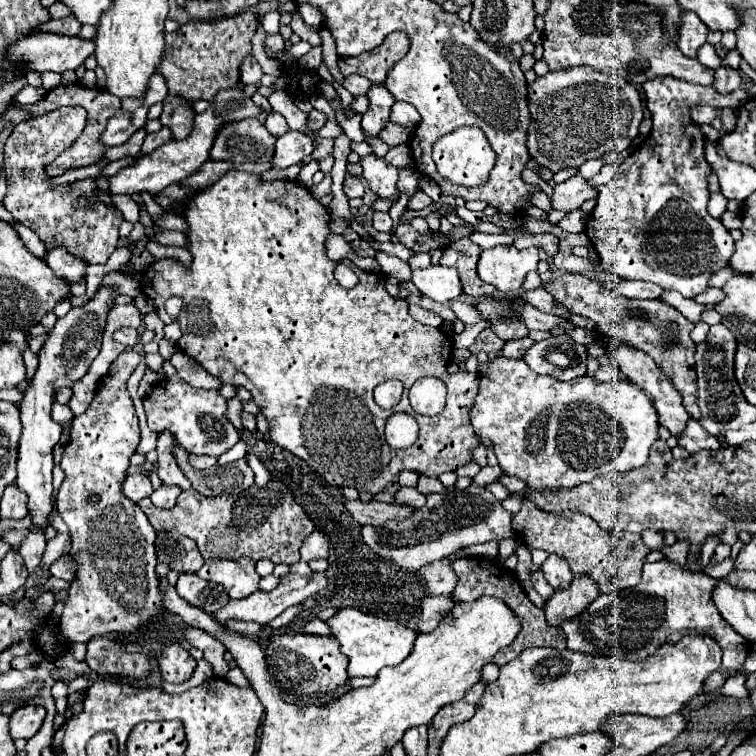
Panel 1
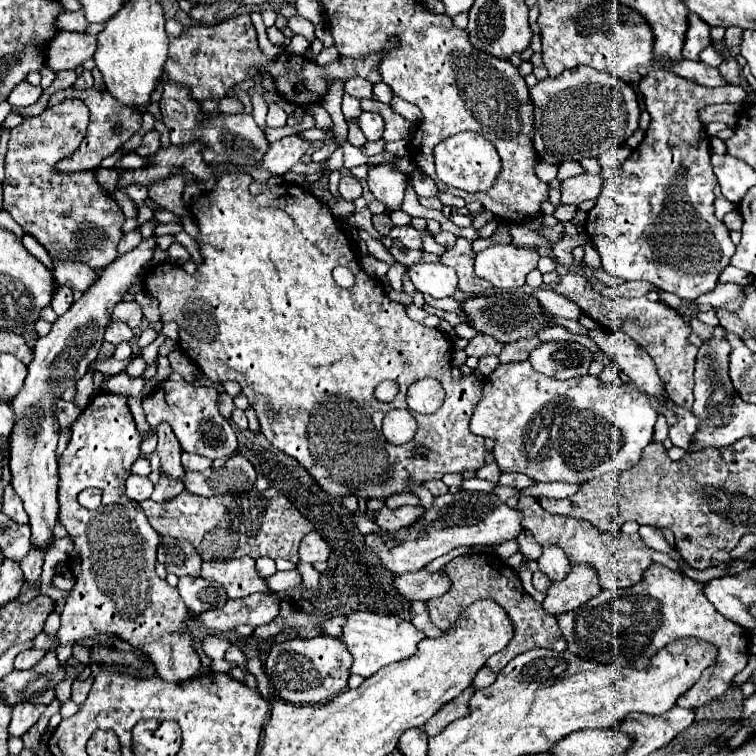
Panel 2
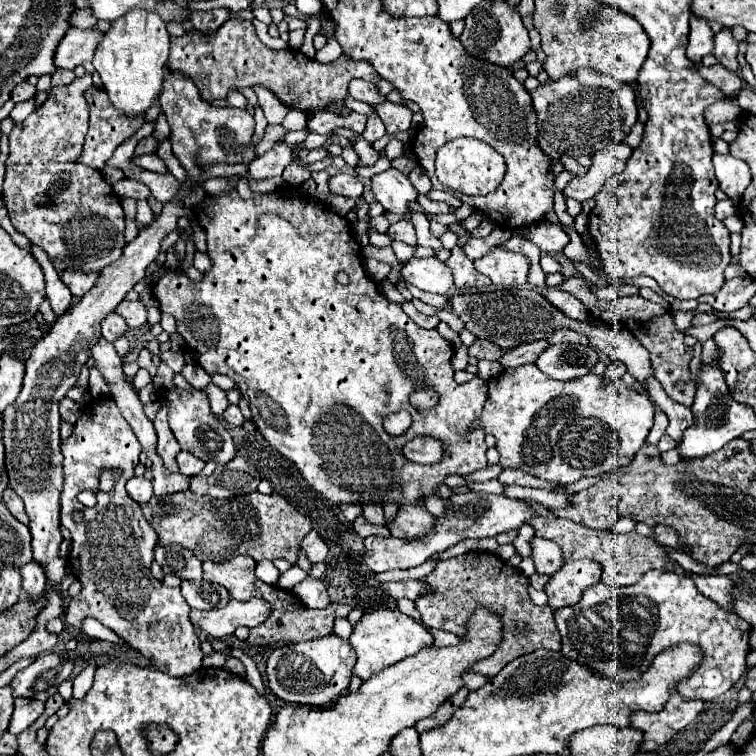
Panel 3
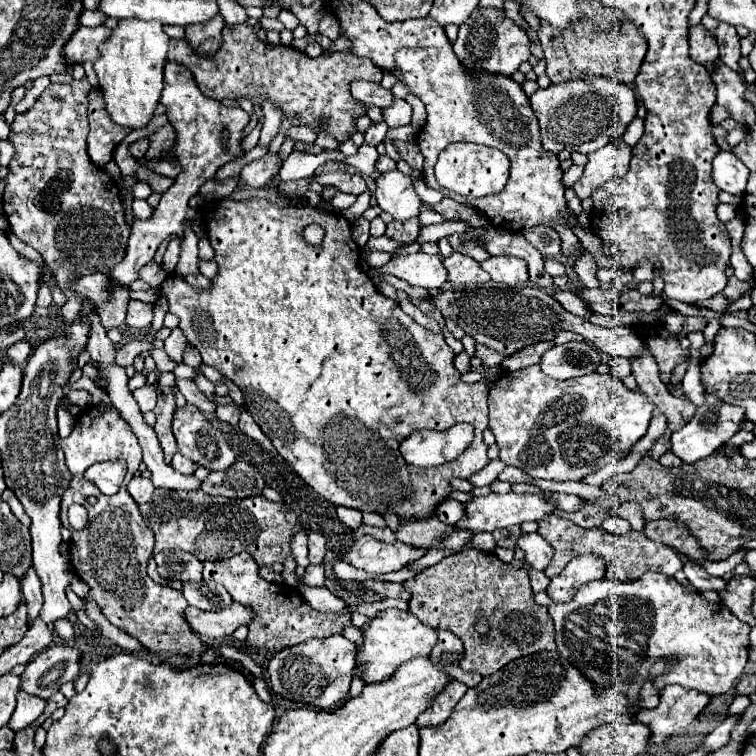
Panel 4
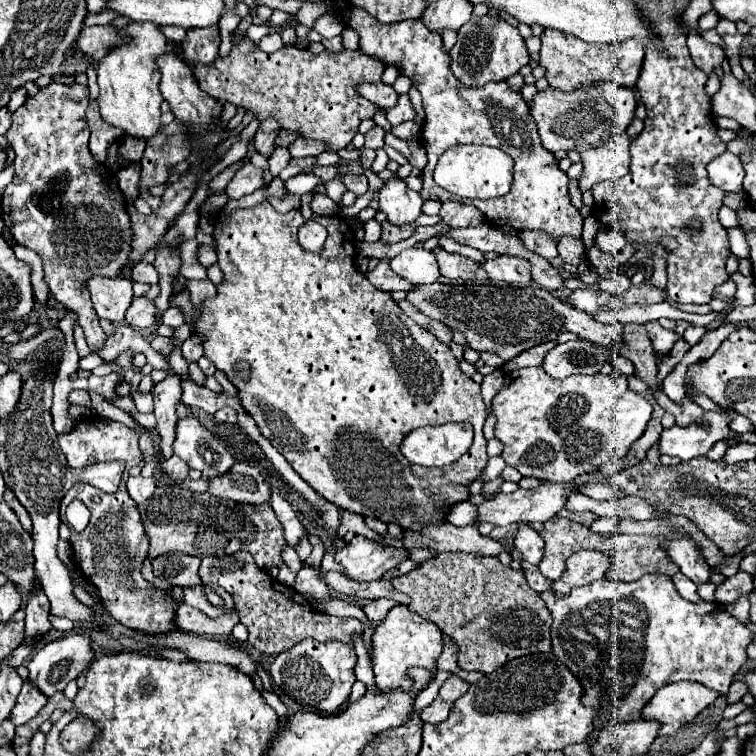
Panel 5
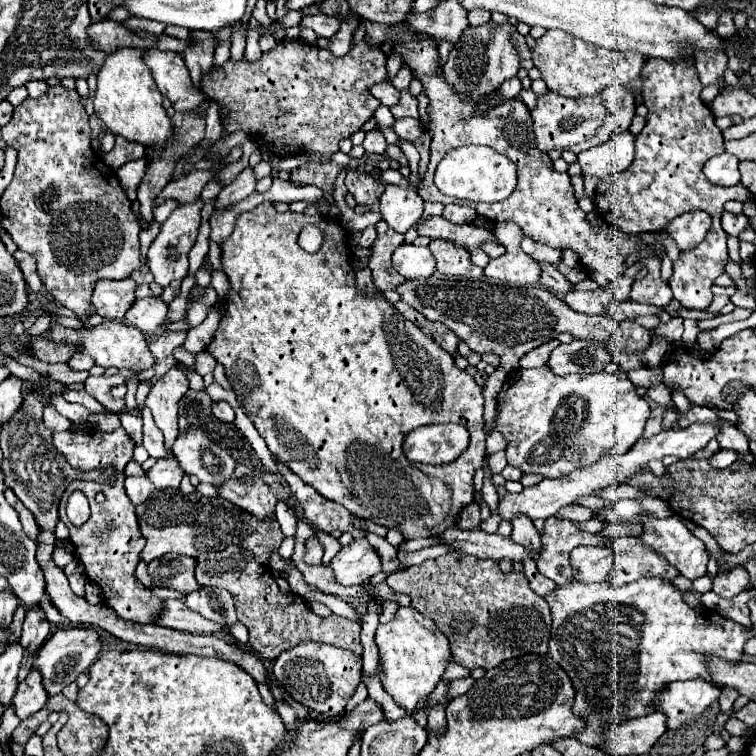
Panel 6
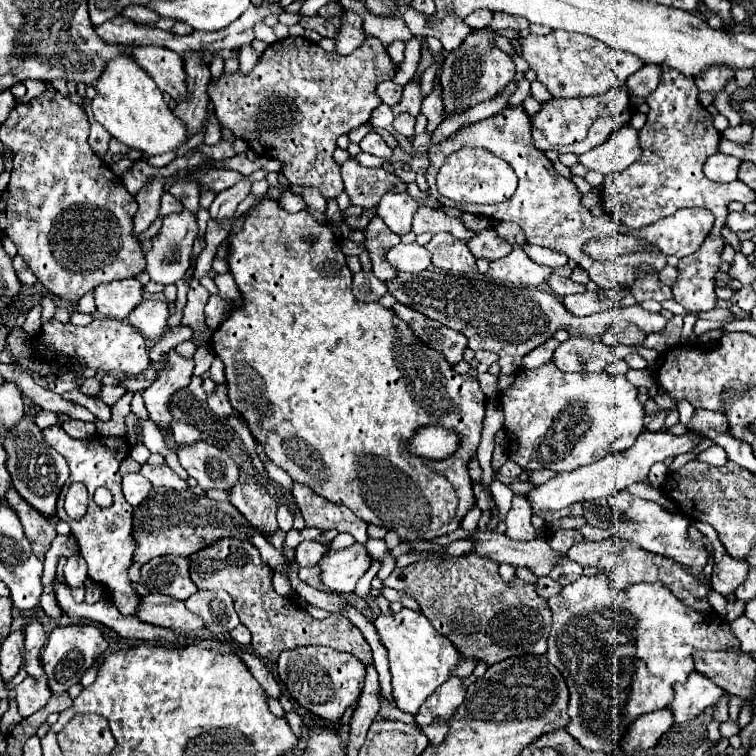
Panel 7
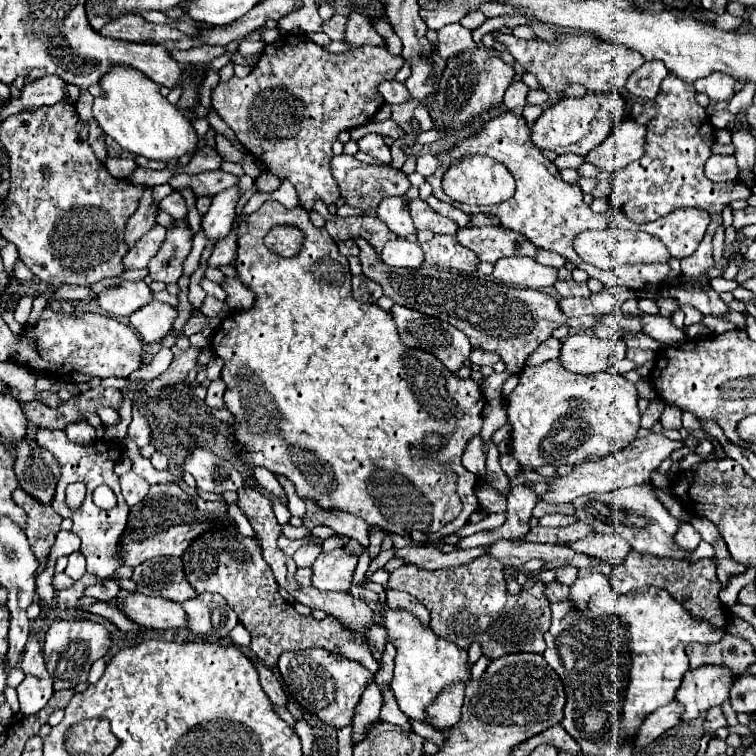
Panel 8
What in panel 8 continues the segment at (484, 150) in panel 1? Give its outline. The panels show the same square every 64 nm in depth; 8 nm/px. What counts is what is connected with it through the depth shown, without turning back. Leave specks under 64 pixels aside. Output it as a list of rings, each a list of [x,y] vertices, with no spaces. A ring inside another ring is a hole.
[[[470,156],[460,160],[456,166],[452,166],[442,180],[442,188],[444,192],[458,202],[464,204],[500,204],[506,202],[515,192],[515,179],[512,174],[508,174],[508,170],[500,162],[488,158],[488,156]]]

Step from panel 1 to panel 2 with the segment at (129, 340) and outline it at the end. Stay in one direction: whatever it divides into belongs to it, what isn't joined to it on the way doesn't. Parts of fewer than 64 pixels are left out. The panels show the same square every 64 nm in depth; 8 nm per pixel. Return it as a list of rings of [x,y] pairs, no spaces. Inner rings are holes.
[[[110,320],[108,324],[106,324],[106,332],[104,332],[104,340],[106,342],[110,342],[110,344],[120,344],[120,342],[128,342],[128,340],[132,340],[134,338],[134,330],[130,330],[128,328],[128,324],[124,324],[124,322],[114,322],[114,320]]]

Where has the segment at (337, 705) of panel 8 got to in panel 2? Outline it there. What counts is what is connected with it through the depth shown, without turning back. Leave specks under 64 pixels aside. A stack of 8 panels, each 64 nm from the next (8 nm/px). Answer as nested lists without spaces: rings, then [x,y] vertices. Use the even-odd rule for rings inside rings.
[[[316,636],[310,640],[294,638],[284,644],[272,646],[264,668],[272,682],[274,692],[284,702],[324,704],[330,700],[330,696],[336,696],[346,688],[352,662],[354,662],[354,658],[350,656],[346,644],[340,638]]]

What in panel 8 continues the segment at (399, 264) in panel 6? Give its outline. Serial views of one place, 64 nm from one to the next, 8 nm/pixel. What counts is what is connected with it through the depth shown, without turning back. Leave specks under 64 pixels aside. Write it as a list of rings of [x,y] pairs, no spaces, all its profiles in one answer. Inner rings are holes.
[[[404,238],[388,240],[380,252],[380,258],[388,266],[404,266],[404,268],[418,268],[424,260],[420,244],[412,244]]]

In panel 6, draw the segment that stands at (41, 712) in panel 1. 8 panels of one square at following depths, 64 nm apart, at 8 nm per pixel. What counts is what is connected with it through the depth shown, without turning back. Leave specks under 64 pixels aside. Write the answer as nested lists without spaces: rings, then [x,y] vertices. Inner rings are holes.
[[[30,658],[24,660],[20,674],[18,674],[20,684],[18,684],[18,690],[16,690],[14,700],[12,700],[12,704],[16,706],[16,714],[22,720],[36,714],[38,710],[42,710],[46,700],[48,700],[48,692],[44,690],[44,684],[42,684],[42,674],[36,668],[30,670],[30,666],[32,666]]]

